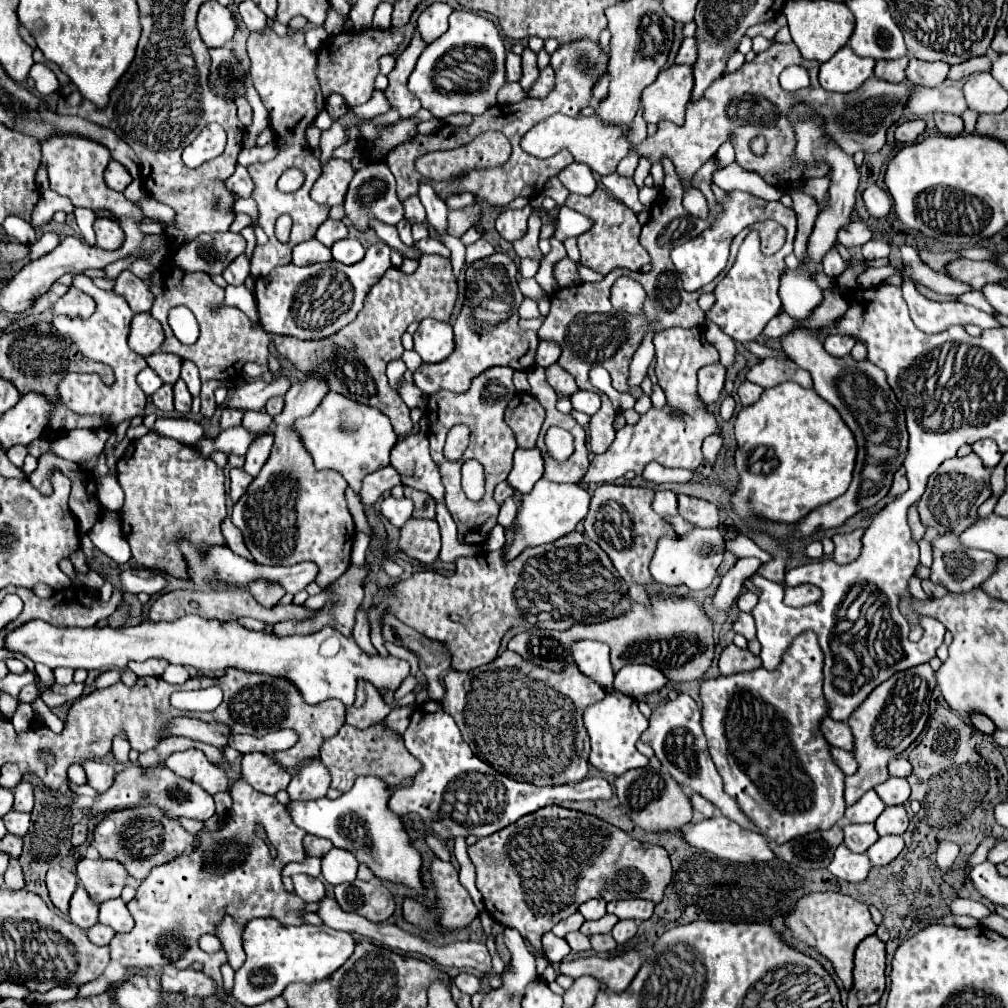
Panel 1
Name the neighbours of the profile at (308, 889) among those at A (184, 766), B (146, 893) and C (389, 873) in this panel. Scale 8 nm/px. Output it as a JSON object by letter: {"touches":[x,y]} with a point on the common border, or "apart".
{"A":"apart","B":{"touches":[299,897]},"C":"apart"}

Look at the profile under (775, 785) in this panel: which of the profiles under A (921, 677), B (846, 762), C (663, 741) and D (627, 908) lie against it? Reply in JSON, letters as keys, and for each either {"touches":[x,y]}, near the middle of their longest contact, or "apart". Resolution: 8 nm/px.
{"A":{"touches":[843,792]},"B":{"touches":[835,762]},"C":{"touches":[721,777]},"D":"apart"}

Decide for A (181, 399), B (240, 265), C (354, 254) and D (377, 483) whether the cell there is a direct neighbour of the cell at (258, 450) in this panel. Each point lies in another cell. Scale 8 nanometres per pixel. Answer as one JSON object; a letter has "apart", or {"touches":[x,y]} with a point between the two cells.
{"A":"apart","B":"apart","C":"apart","D":"apart"}

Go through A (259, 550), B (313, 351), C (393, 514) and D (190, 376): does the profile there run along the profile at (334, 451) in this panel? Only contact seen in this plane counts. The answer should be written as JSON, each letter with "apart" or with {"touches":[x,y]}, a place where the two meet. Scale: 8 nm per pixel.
{"A":{"touches":[308,450]},"B":{"touches":[369,406]},"C":"apart","D":"apart"}

